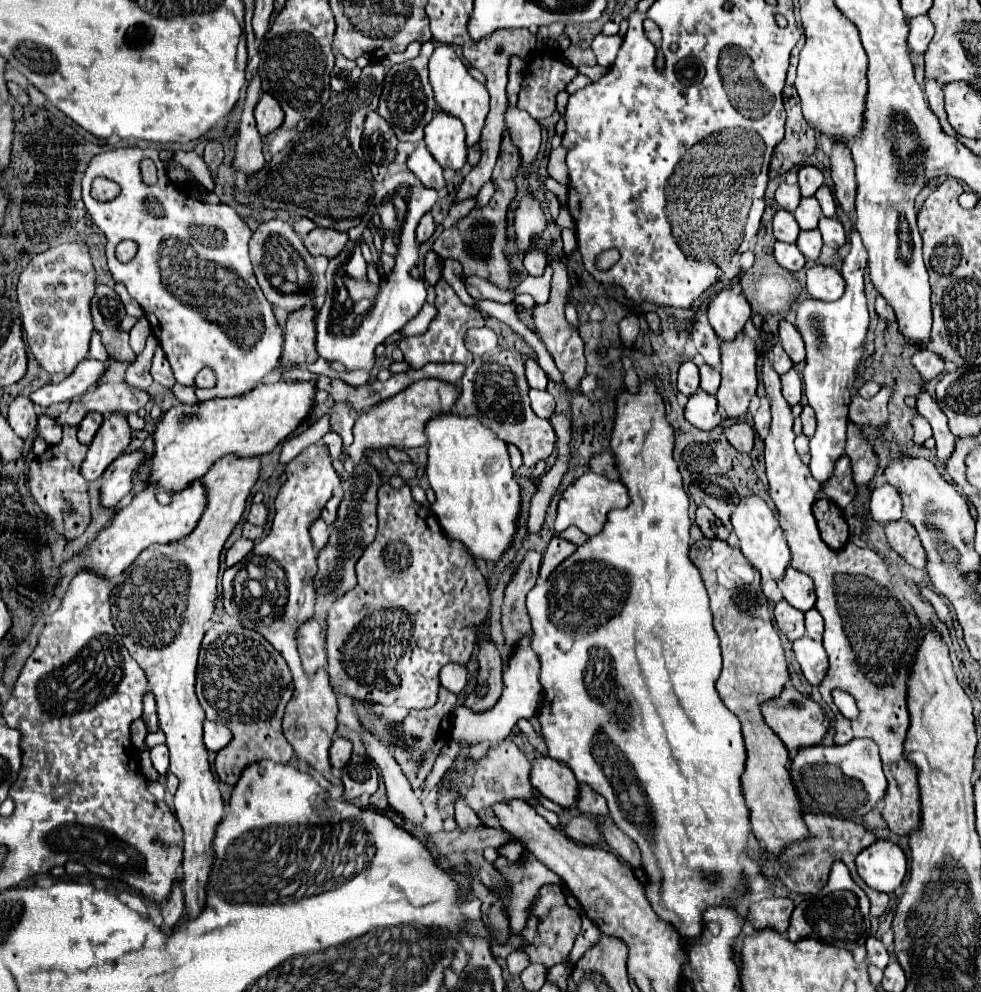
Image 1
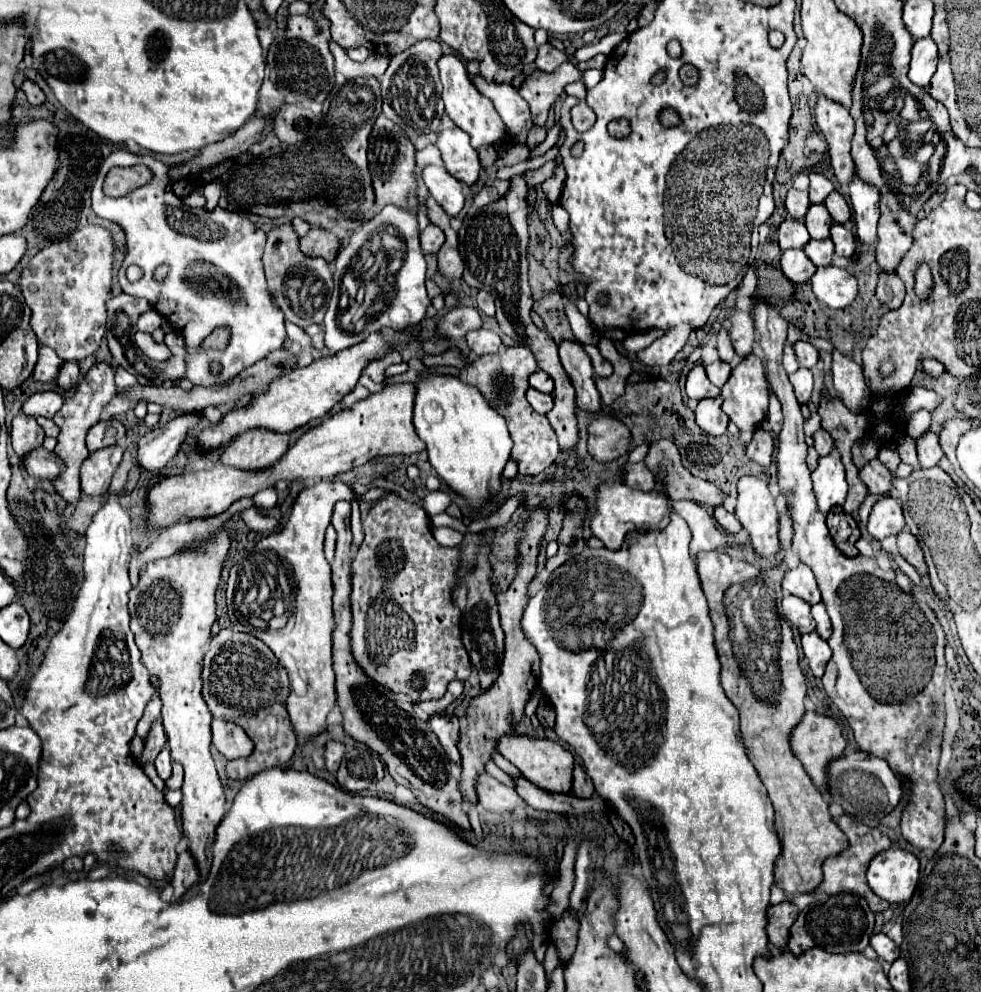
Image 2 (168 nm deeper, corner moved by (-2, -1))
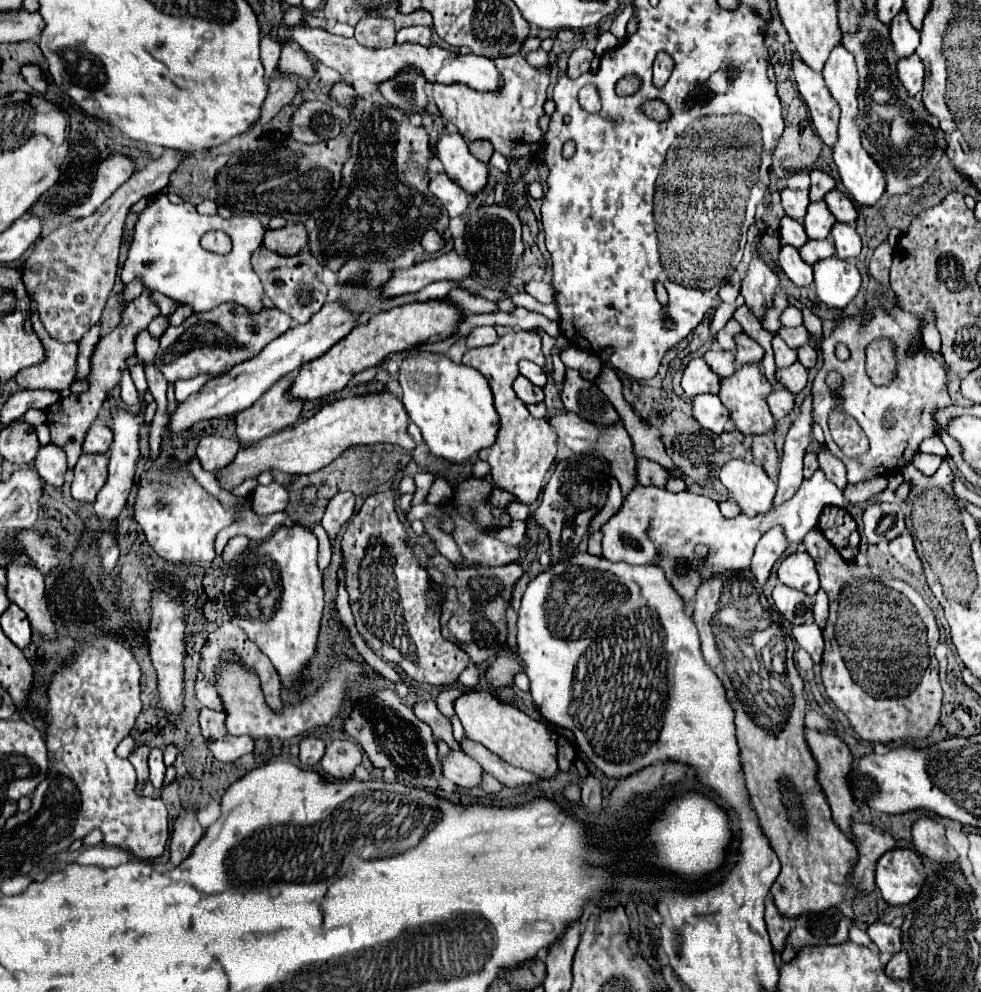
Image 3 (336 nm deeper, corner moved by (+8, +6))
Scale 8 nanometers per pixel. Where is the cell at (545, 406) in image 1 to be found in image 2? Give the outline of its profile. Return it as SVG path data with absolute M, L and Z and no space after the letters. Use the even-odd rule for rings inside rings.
M529 389L527 391L527 401L531 403L531 407L537 411L537 413L549 413L549 409L553 407L553 397L551 395L547 395L547 393L541 393L541 391L537 391L537 389Z

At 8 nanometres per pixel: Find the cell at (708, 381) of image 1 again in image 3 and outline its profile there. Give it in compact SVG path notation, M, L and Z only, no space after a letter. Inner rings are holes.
M711 350L705 356L705 362L709 364L709 368L719 374L721 378L727 378L735 372L735 354L733 352L725 352L725 350Z

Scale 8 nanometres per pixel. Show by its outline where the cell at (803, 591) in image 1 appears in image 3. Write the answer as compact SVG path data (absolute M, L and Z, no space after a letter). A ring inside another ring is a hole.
M795 552L787 556L781 562L777 576L783 584L797 588L809 596L815 596L815 592L819 590L819 574L815 570L813 558L807 552Z

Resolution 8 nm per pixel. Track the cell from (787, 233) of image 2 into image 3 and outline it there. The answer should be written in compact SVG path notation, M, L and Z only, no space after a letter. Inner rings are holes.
M785 216L781 220L781 244L791 244L795 248L801 248L805 242L807 242L807 234L805 234L805 228L801 222Z

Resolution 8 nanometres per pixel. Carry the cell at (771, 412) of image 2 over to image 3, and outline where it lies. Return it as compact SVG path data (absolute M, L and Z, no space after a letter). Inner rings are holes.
M785 388L773 390L771 396L767 398L769 408L771 408L771 414L773 414L777 420L783 418L783 416L787 416L787 414L795 408L795 398L797 398L797 396L793 396L793 394L791 394L789 390L785 390Z

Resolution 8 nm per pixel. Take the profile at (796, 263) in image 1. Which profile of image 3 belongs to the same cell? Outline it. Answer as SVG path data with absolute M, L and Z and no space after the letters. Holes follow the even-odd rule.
M783 246L779 252L779 264L793 284L797 284L797 286L811 286L813 284L813 280L815 280L813 268L807 262L803 262L797 248Z

